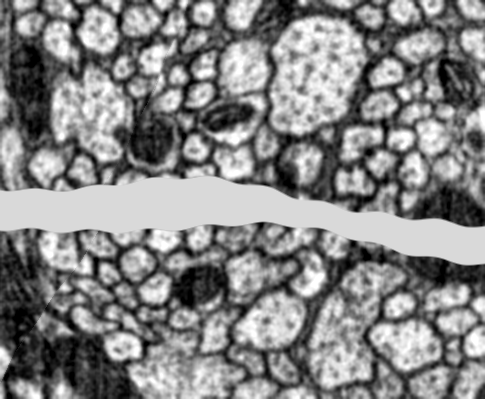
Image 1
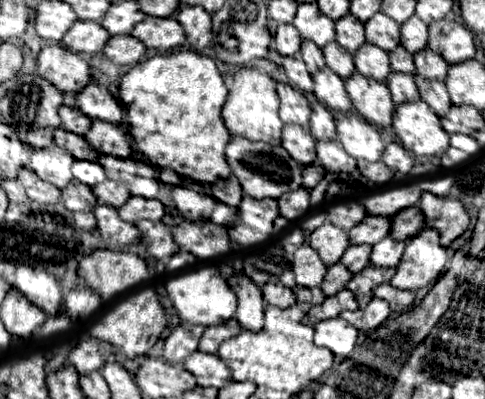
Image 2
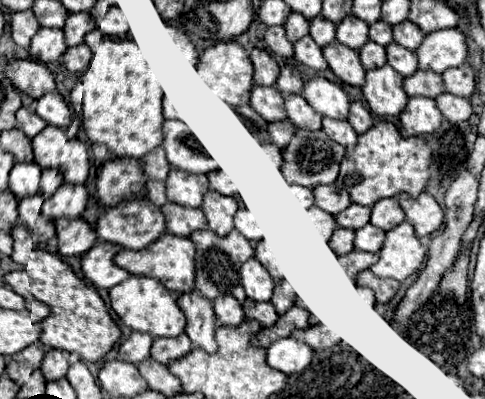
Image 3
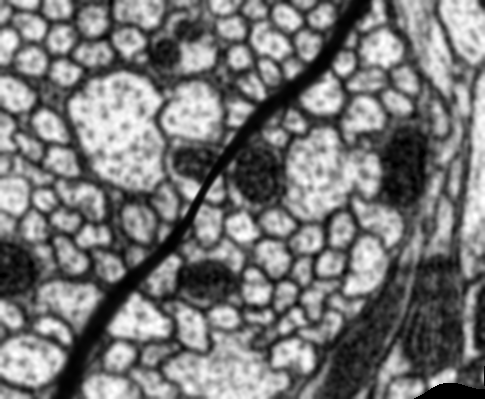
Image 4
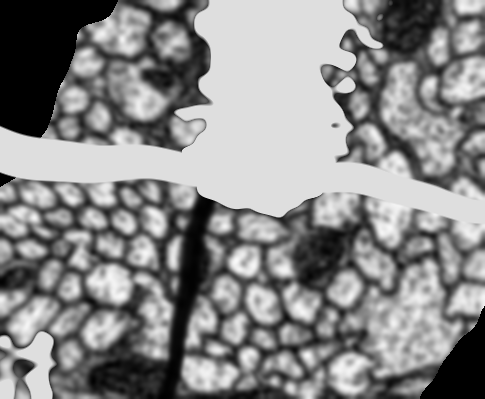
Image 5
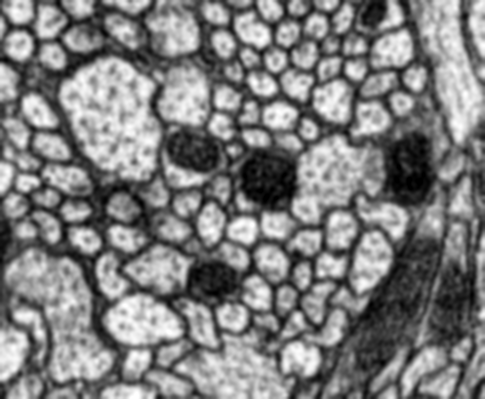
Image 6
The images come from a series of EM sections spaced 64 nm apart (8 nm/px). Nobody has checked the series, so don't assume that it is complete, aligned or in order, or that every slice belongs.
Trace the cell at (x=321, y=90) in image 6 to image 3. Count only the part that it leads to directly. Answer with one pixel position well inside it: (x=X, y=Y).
(x=384, y=95)

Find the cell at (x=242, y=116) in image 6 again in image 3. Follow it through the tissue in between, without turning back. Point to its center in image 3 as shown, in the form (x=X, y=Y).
(x=290, y=81)

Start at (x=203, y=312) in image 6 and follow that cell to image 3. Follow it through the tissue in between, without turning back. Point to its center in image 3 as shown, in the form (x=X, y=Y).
(x=201, y=321)

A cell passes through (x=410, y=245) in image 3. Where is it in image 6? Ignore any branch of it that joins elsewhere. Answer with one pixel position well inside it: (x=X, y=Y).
(x=373, y=259)

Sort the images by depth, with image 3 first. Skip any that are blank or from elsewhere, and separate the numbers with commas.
3, 1, 2, 4, 5, 6

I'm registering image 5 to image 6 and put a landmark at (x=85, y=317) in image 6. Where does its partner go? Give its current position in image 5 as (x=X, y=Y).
(x=406, y=131)

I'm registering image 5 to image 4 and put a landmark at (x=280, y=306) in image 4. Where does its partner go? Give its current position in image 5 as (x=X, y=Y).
(x=304, y=342)

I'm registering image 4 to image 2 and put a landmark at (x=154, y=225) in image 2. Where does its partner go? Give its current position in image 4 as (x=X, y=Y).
(x=108, y=253)

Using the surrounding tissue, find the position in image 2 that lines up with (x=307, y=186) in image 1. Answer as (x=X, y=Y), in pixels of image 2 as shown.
(x=193, y=218)

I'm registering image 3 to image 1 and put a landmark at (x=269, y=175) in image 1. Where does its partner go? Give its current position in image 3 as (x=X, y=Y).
(x=147, y=195)

